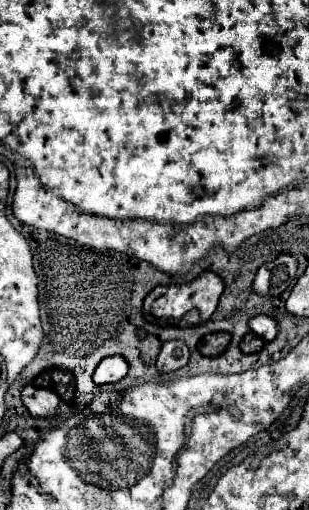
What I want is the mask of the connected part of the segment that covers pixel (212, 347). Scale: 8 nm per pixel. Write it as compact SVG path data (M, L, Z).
M213 332L201 338L199 342L199 352L203 356L219 356L229 344L229 334L227 332Z

